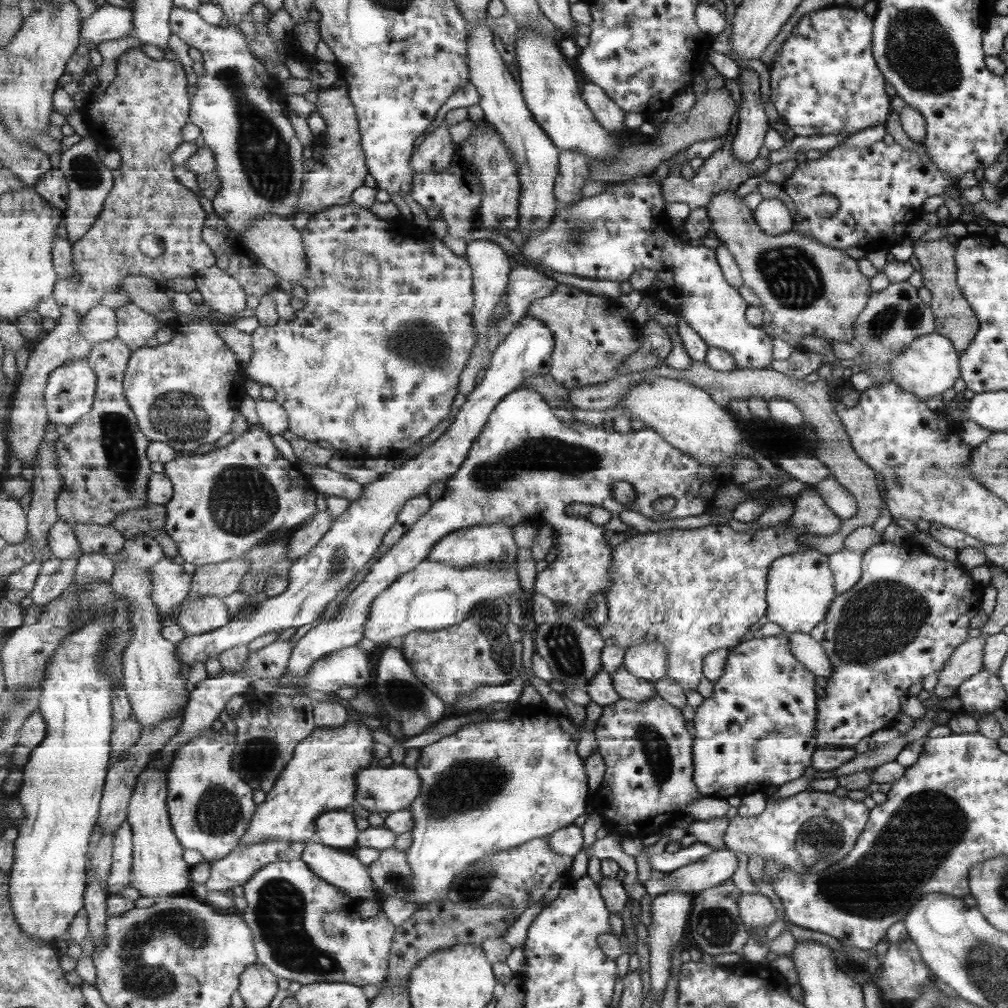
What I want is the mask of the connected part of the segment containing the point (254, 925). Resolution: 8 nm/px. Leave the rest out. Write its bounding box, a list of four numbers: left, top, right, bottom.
[241,858,396,987]

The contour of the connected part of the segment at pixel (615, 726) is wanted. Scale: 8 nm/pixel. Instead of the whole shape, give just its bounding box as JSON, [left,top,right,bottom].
[570,694,704,902]

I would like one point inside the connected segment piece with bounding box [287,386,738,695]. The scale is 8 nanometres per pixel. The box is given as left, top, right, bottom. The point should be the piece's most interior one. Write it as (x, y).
(527, 466)

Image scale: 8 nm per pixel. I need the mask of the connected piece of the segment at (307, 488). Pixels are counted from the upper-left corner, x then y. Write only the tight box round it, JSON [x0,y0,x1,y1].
[164,425,319,567]

